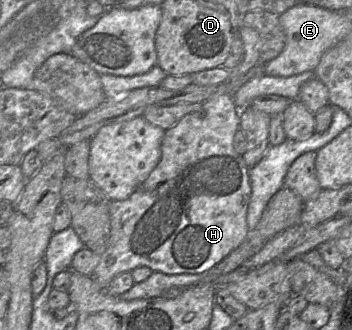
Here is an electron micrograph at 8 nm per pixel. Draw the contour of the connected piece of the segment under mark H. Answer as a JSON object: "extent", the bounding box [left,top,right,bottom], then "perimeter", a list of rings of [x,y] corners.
{"extent":[92,26,263,288],"perimeter":[[[244,26],[239,30],[244,55],[240,63],[230,70],[230,78],[224,85],[224,90],[216,92],[200,109],[186,115],[166,130],[162,141],[162,157],[156,168],[128,199],[111,202],[110,237],[92,274],[100,287],[107,288],[117,275],[142,266],[165,274],[206,273],[246,239],[249,232],[247,209],[251,196],[250,168],[234,148],[234,137],[240,129],[241,110],[234,102],[232,82],[263,62],[259,53],[260,39],[257,31]]]}

